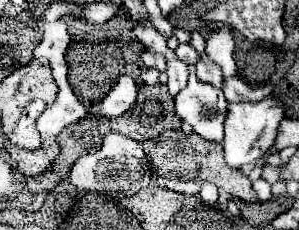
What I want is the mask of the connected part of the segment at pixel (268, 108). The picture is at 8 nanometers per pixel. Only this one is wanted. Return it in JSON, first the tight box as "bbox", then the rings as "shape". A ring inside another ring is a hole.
{"bbox":[223,97,283,167],"shape":[[[269,97],[257,103],[229,103],[229,111],[225,117],[225,137],[223,137],[223,149],[225,149],[225,161],[231,167],[241,167],[245,163],[255,163],[259,157],[263,157],[269,147],[275,141],[277,125],[283,119],[283,103]]]}

